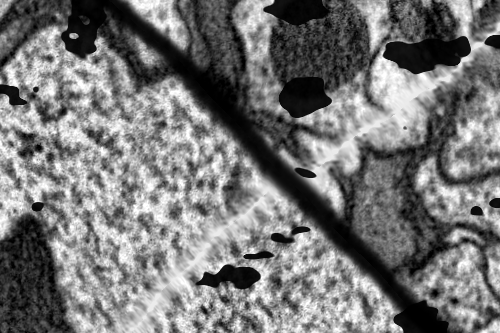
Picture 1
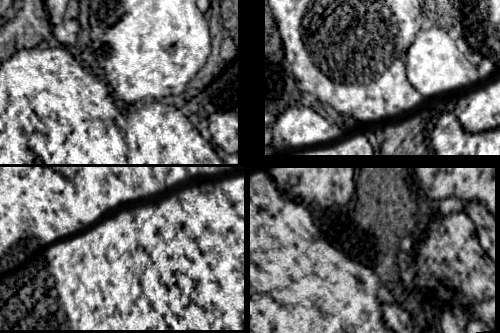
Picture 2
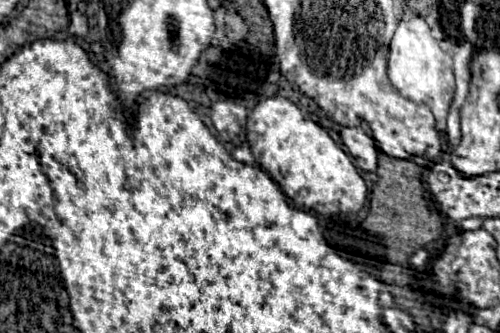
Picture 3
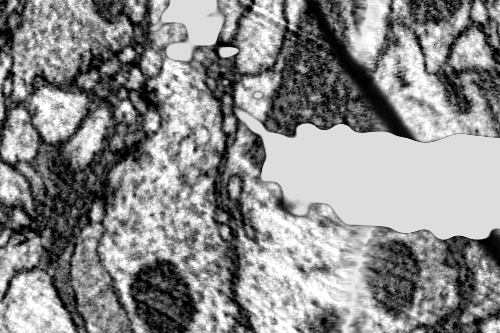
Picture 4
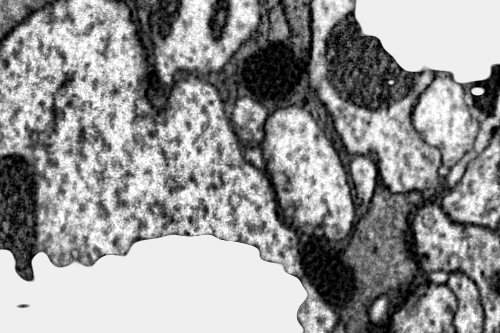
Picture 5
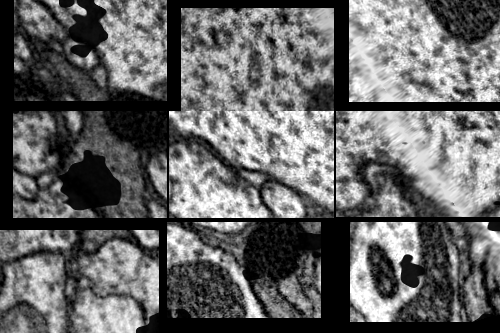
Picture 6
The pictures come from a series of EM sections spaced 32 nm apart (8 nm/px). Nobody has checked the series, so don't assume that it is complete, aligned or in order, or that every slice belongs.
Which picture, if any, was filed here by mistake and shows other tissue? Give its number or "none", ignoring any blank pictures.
4

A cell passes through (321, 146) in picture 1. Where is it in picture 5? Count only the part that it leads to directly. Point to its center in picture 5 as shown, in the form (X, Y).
(365, 172)

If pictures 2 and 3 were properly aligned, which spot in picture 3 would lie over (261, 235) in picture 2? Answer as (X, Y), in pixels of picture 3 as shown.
(272, 247)

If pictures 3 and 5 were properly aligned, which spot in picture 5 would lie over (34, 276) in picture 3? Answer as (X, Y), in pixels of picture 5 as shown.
(8, 205)

